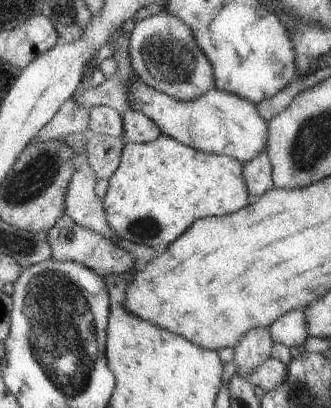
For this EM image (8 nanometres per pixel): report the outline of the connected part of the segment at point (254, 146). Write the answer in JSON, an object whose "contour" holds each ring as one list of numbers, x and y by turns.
{"contour":[[135,79,129,83,129,99,131,110,150,117,162,134,197,151,229,155,244,164,259,155,268,142,269,124,257,112,256,103,219,88,207,91,195,101,181,101]]}

